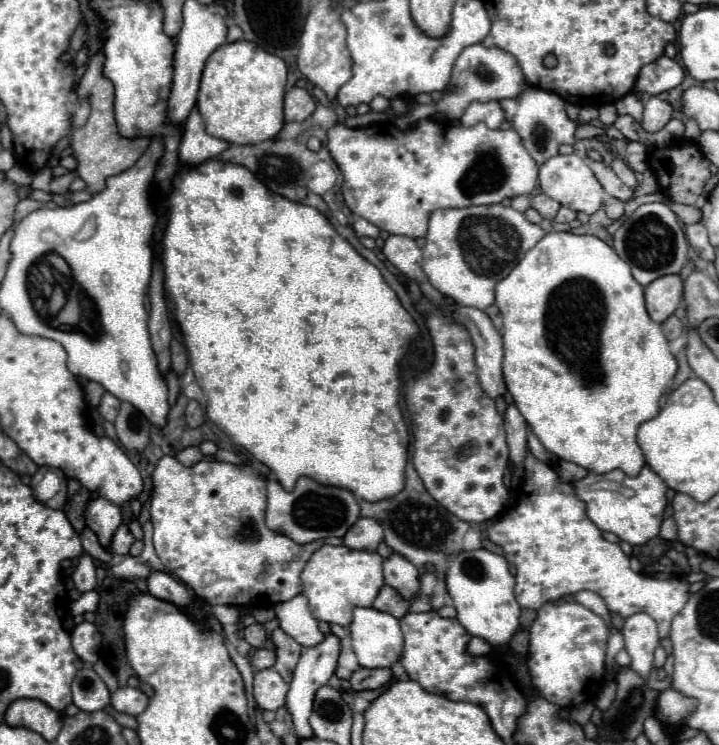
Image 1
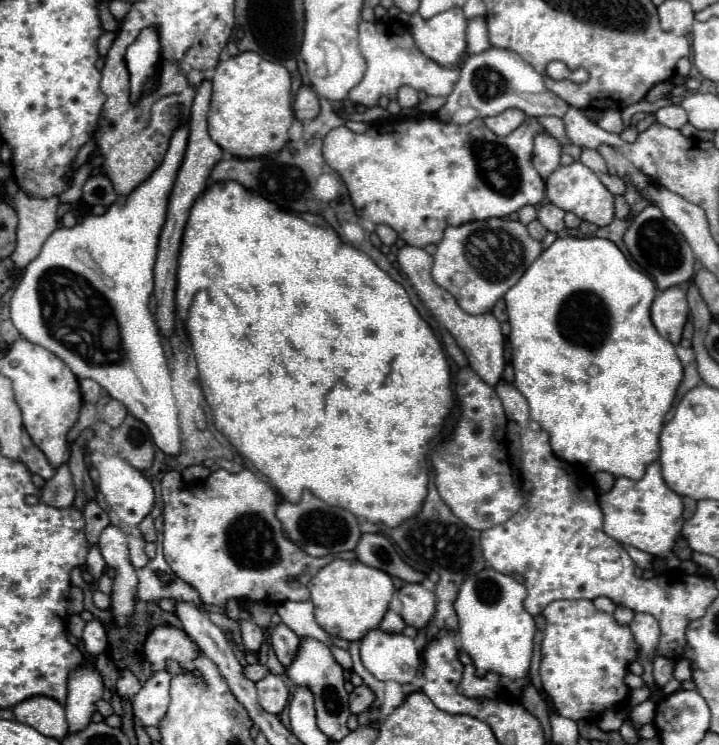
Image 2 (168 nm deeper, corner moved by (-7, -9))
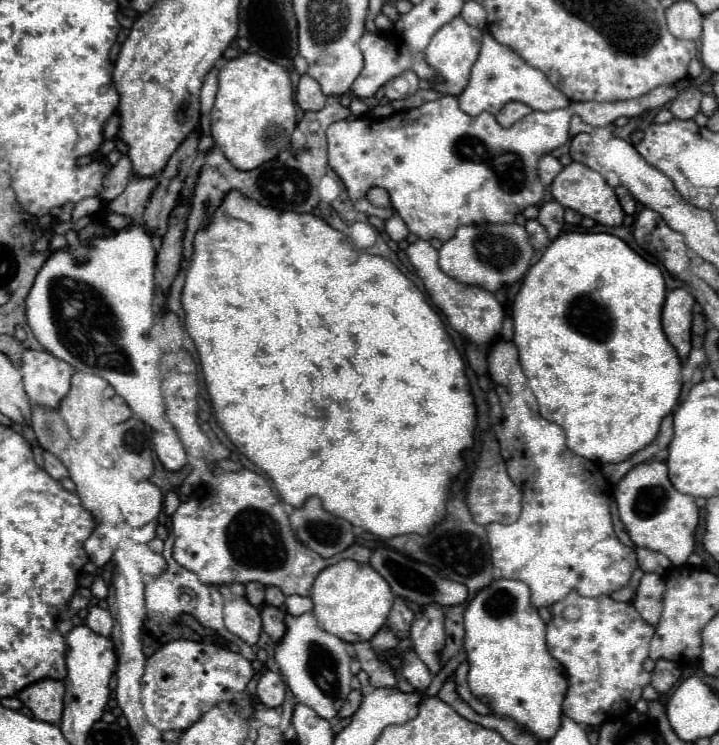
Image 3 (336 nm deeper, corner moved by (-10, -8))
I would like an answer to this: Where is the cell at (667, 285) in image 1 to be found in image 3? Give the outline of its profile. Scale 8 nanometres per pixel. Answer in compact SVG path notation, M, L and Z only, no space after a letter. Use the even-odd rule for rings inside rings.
M673 289L667 293L663 305L663 331L669 343L679 353L681 363L687 361L691 351L691 319L693 319L693 295L687 289Z

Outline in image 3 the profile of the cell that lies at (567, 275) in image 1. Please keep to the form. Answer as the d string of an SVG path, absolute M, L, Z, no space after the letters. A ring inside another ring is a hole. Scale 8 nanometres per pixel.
M563 233L559 235L541 255L541 259L527 271L519 293L512 302L512 320L515 323L515 335L513 341L519 349L521 367L527 377L529 389L535 393L539 403L539 413L557 425L561 425L567 433L567 447L591 461L599 463L619 463L629 459L633 453L649 445L657 433L659 425L665 415L669 415L679 399L681 393L681 361L673 349L673 345L667 341L663 329L661 329L661 309L665 303L665 279L661 269L655 263L649 263L643 259L637 251L633 251L625 241L611 233Z

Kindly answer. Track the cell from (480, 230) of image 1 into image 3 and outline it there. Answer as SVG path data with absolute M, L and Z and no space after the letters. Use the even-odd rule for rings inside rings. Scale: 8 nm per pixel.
M483 223L471 227L459 227L455 237L443 243L439 249L439 267L449 277L465 285L481 285L487 291L497 291L501 285L511 285L519 281L533 257L533 247L529 243L525 227L517 223Z

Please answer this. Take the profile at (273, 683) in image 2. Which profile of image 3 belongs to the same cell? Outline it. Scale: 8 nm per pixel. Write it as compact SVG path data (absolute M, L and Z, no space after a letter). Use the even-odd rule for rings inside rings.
M265 671L257 683L257 699L267 707L279 707L285 699L287 685L275 671Z

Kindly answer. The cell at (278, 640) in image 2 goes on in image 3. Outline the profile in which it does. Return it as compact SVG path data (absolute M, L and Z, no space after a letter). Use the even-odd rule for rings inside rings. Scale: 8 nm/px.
M263 605L261 609L261 619L263 619L263 631L273 639L279 641L285 635L285 623L283 623L285 611L273 605Z

